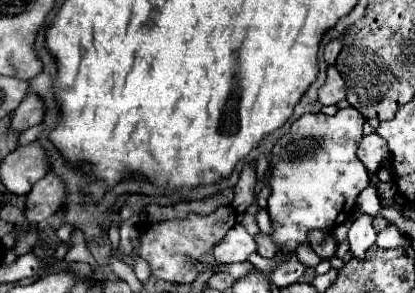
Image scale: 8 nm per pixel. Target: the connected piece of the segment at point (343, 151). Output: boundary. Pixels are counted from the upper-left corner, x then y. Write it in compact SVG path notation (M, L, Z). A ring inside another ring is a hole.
M347 107L347 109L339 109L335 115L325 115L325 113L305 113L301 115L289 129L289 133L285 133L283 137L279 137L273 145L273 151L271 151L271 161L269 161L269 187L271 187L271 195L269 195L269 201L267 201L267 211L269 211L269 217L271 217L271 239L273 243L279 247L277 255L291 255L297 251L299 245L309 245L309 231L323 231L323 233L333 233L341 223L347 223L351 221L351 217L355 215L355 203L357 203L357 197L359 193L369 185L369 173L365 169L365 165L361 165L359 157L357 157L357 145L363 137L363 115L355 109L355 107Z

